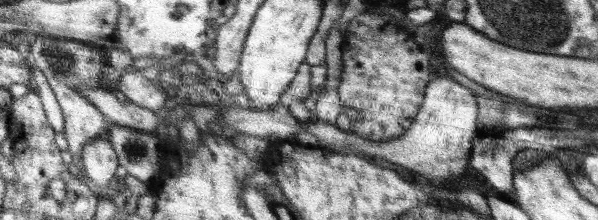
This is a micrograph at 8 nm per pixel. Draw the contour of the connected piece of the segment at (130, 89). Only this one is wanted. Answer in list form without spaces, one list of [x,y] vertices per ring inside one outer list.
[[[140,71],[126,73],[116,89],[122,91],[128,102],[152,111],[158,111],[168,103],[168,96],[159,83],[144,78]]]

